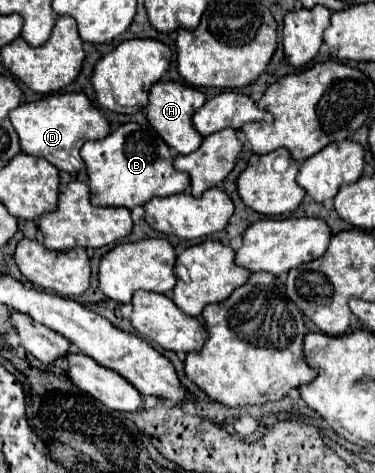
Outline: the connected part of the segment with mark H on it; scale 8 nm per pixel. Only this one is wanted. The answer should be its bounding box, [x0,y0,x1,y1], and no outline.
[146,82,206,154]

